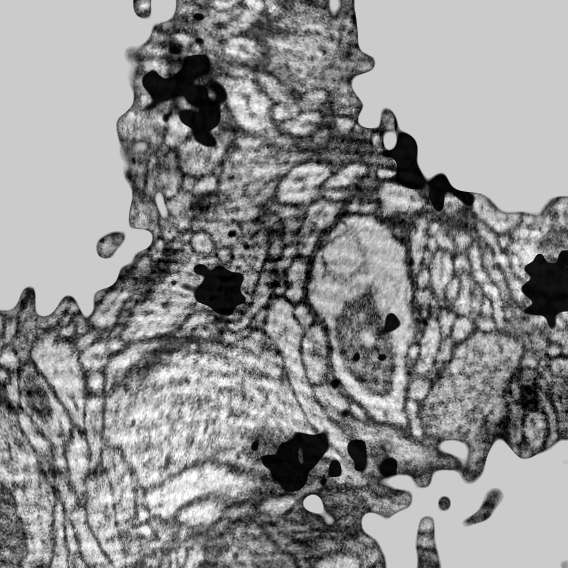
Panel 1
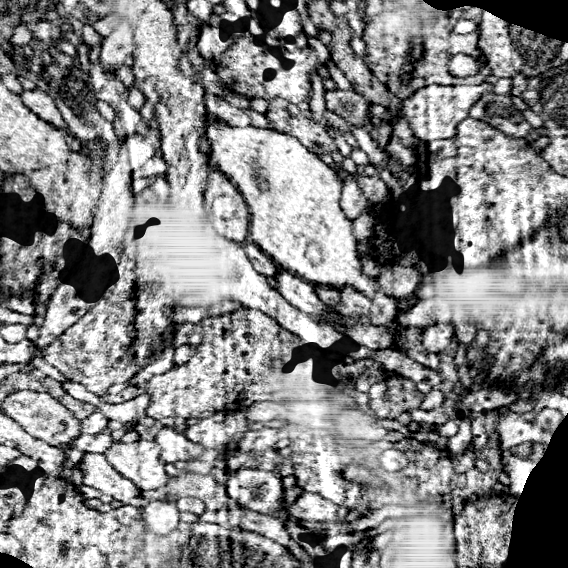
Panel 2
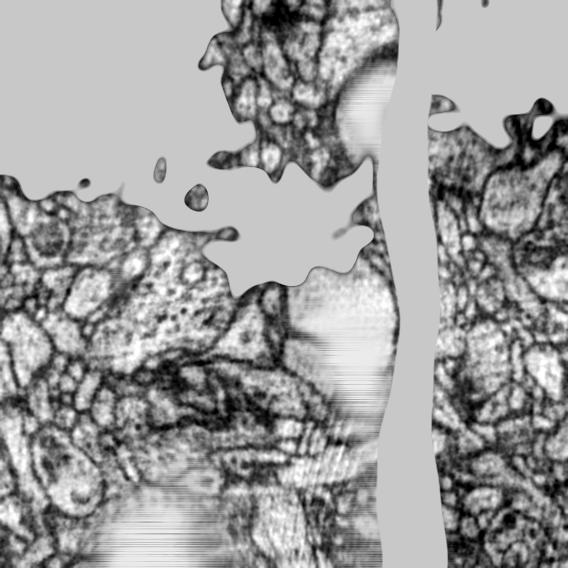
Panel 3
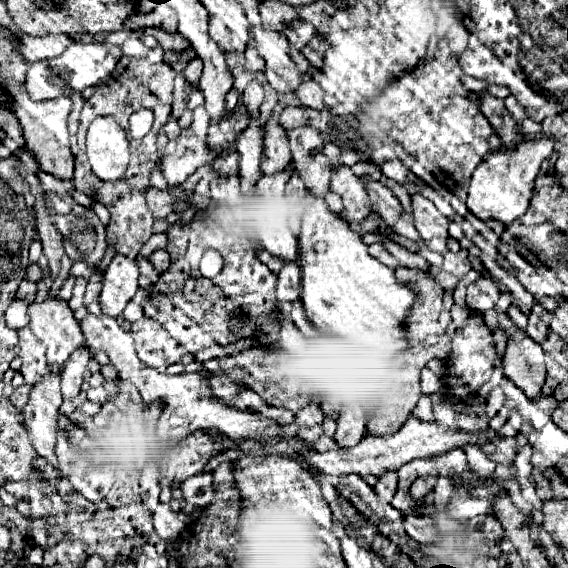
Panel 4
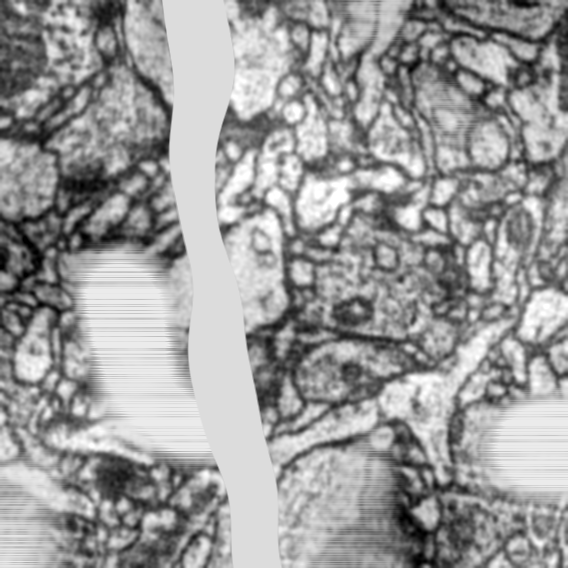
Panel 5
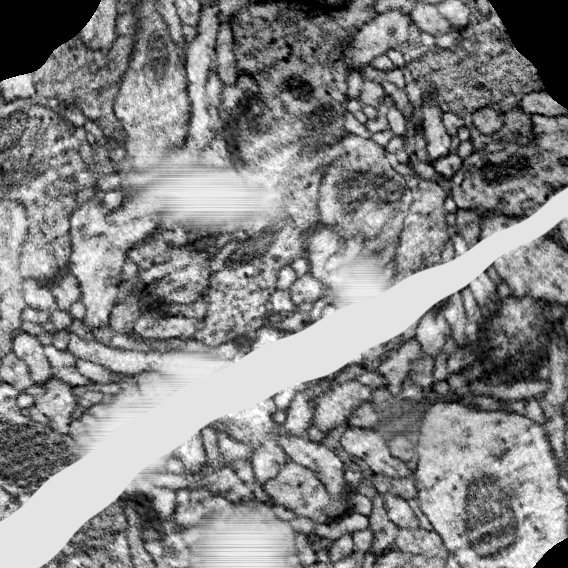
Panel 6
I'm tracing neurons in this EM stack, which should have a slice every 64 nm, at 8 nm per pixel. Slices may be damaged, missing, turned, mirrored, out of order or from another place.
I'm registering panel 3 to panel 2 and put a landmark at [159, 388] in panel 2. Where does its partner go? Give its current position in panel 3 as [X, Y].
[117, 367]

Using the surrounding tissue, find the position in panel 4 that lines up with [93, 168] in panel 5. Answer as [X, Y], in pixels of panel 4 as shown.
[441, 163]

